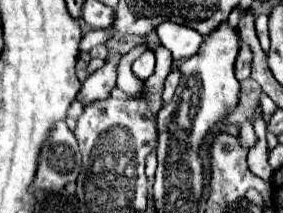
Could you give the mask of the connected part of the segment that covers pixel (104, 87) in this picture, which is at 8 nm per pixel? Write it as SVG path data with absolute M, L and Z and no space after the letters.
M111 54L109 62L83 82L83 88L77 94L77 102L81 102L83 106L89 106L91 102L99 102L99 100L109 98L111 90L115 88L119 60L121 60L119 54Z

